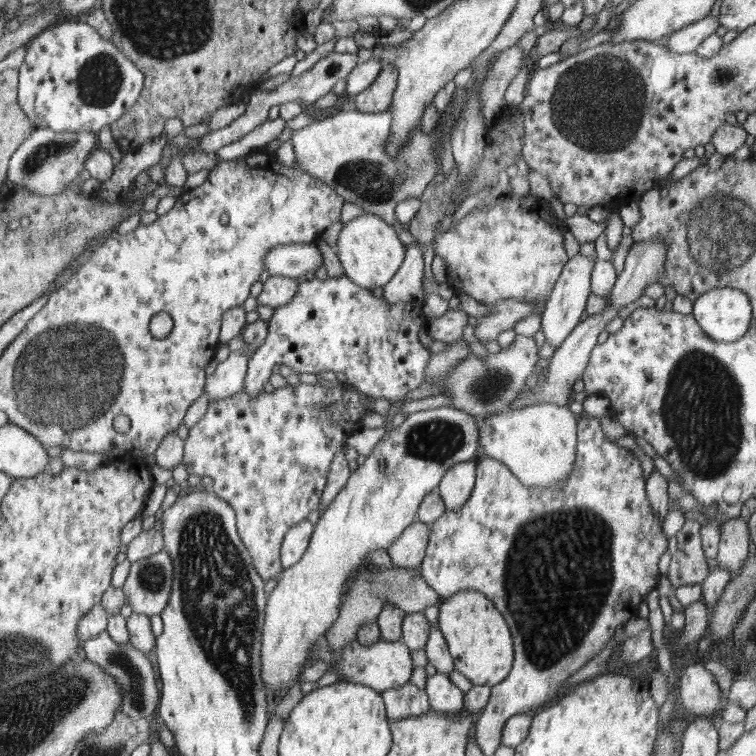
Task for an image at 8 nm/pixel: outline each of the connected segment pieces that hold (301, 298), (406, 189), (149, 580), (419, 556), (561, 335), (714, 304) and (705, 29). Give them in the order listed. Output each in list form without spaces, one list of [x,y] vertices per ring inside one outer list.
[[[346,275],[326,280],[301,279],[294,299],[286,306],[274,309],[274,316],[268,321],[270,330],[267,338],[248,361],[248,374],[244,377],[244,391],[258,396],[264,391],[275,364],[286,364],[294,372],[316,373],[331,370],[343,382],[350,384],[364,395],[384,397],[390,402],[405,398],[408,392],[418,388],[427,378],[432,356],[428,348],[418,342],[418,332],[424,328],[422,318],[423,299],[411,302],[388,304],[383,297],[376,298],[372,290],[356,285]]]
[[[349,107],[326,118],[314,121],[314,123],[304,128],[295,130],[290,137],[290,142],[294,147],[295,162],[300,168],[303,168],[304,173],[311,174],[317,180],[330,185],[345,201],[357,204],[367,213],[382,218],[388,225],[394,225],[396,232],[398,232],[403,224],[395,218],[396,203],[408,197],[420,198],[422,190],[434,178],[438,168],[436,168],[436,158],[432,156],[432,148],[422,144],[422,142],[428,140],[422,134],[422,124],[418,124],[410,132],[408,143],[396,157],[388,156],[386,152],[388,135],[392,134],[393,122],[394,117],[390,107],[384,112],[360,112],[353,107]]]
[[[166,550],[131,563],[123,591],[136,614],[162,614],[170,602],[174,561]]]
[[[420,520],[406,527],[402,534],[388,547],[387,554],[398,570],[416,569],[426,556],[430,526]]]
[[[578,253],[562,269],[561,275],[557,279],[554,289],[546,302],[546,309],[540,314],[542,332],[546,342],[552,348],[558,348],[580,322],[580,316],[582,316],[582,312],[586,309],[586,303],[588,303],[588,298],[591,294],[590,280],[596,261],[598,261],[598,256],[586,257]]]
[[[718,288],[693,301],[692,315],[710,338],[736,342],[752,325],[750,300],[737,289]]]
[[[712,15],[702,18],[673,32],[671,35],[667,35],[666,38],[660,40],[662,44],[670,50],[670,52],[678,52],[685,56],[692,56],[696,50],[696,47],[712,33],[716,32],[716,29],[720,26],[720,18]]]

